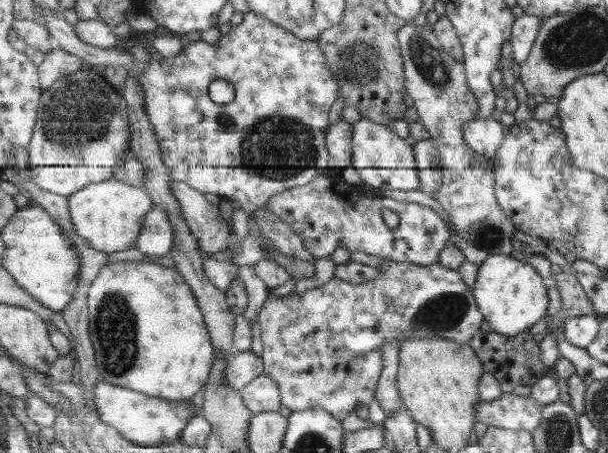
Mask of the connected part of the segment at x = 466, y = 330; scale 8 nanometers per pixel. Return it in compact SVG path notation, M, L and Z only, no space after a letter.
M386 259L386 264L379 268L378 278L370 284L350 284L335 277L321 288L301 295L296 292L286 298L276 298L270 293L258 320L263 342L264 375L278 381L284 407L296 412L326 410L341 421L356 412L360 404L371 404L383 374L383 346L386 343L396 338L404 343L415 336L442 336L446 340L470 344L473 336L481 331L484 319L473 290L456 270L440 264L420 266Z

